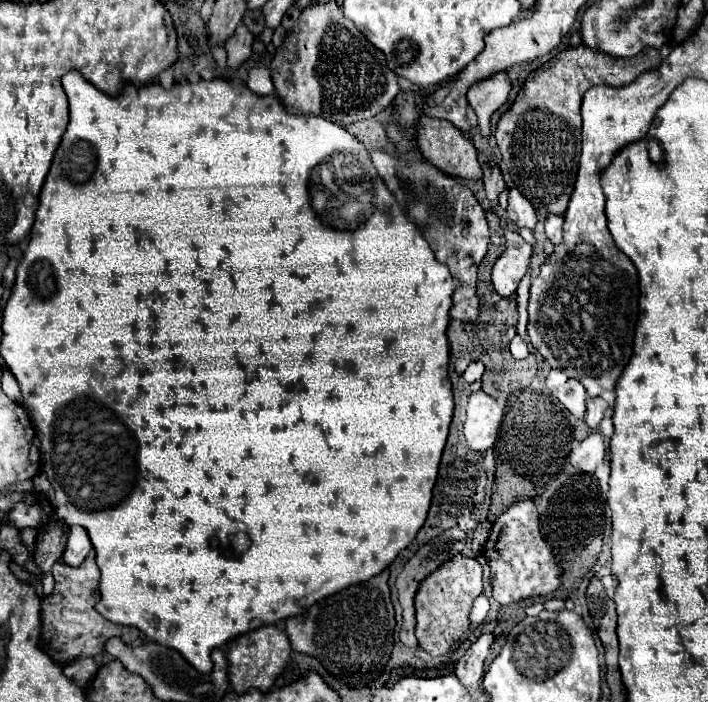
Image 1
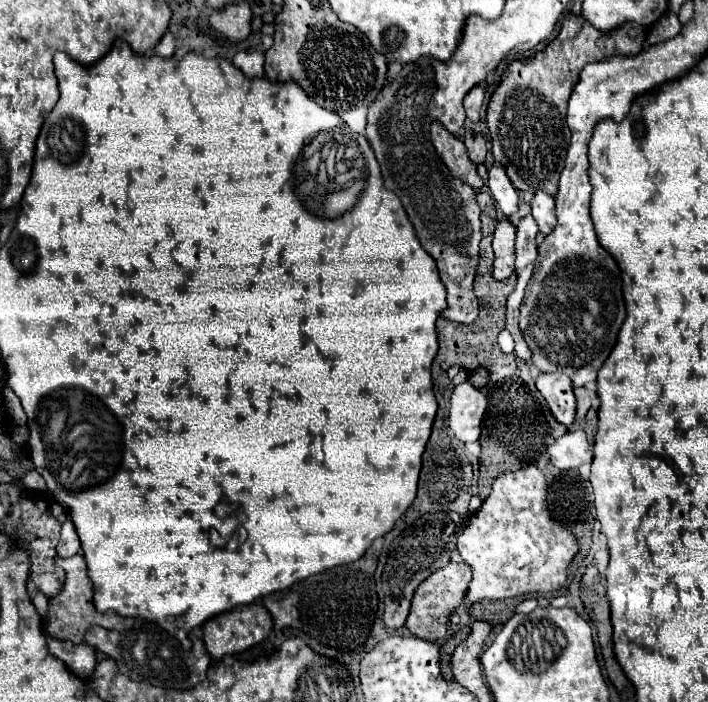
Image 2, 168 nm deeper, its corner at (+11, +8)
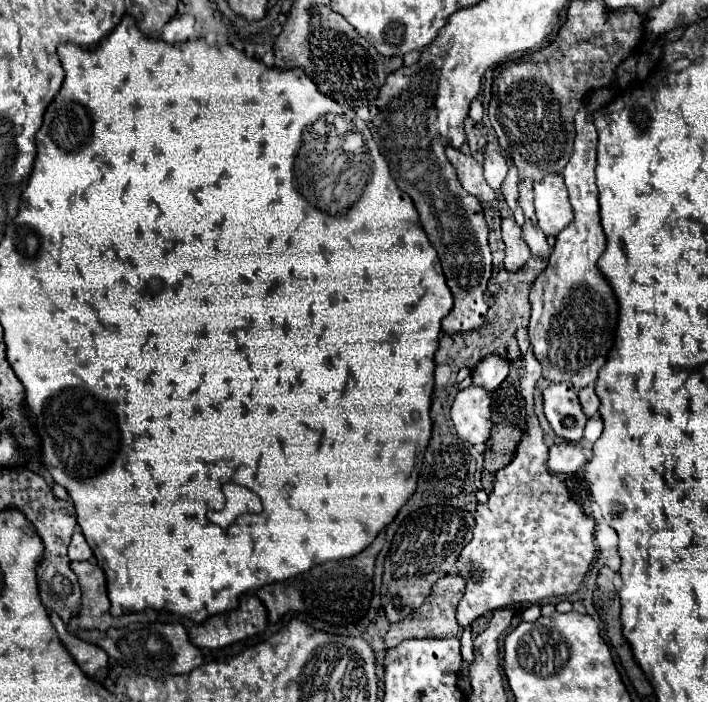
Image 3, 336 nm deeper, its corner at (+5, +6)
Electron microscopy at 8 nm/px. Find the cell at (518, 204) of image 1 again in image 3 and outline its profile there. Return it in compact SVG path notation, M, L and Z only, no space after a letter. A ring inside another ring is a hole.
M486 152L484 156L484 178L486 182L498 190L508 174L508 160L500 152Z

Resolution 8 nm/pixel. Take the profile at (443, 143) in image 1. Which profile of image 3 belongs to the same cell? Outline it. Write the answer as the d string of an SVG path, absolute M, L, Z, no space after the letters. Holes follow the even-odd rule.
M448 146L446 150L450 164L454 166L460 184L468 194L480 200L482 206L490 204L496 200L496 192L488 186L488 182L482 176L482 164L478 164L470 154L462 154L460 150L454 150Z

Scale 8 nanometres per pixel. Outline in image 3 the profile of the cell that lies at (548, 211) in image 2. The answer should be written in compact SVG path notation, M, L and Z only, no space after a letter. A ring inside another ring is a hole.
M548 174L534 184L534 208L538 226L546 236L558 236L574 220L562 174Z

